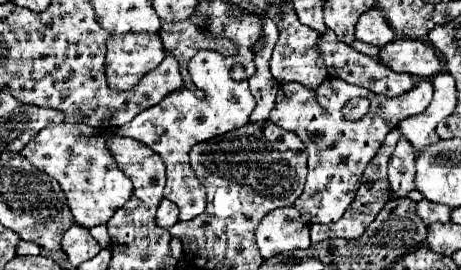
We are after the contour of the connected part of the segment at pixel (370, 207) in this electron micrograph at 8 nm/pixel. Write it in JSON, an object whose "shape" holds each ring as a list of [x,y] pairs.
{"shape":[[[393,128],[387,136],[385,136],[385,142],[381,146],[381,150],[375,154],[375,158],[369,162],[367,170],[363,172],[363,180],[361,180],[361,186],[357,190],[357,196],[355,200],[351,202],[349,210],[345,212],[345,216],[339,220],[339,222],[333,222],[333,224],[313,224],[311,226],[311,240],[313,242],[323,242],[323,240],[329,240],[329,238],[359,238],[365,228],[375,220],[375,216],[379,214],[379,210],[385,206],[385,202],[389,200],[389,182],[387,182],[387,162],[391,158],[391,152],[395,150],[397,146],[397,140],[401,138],[401,132],[399,128]]]}

